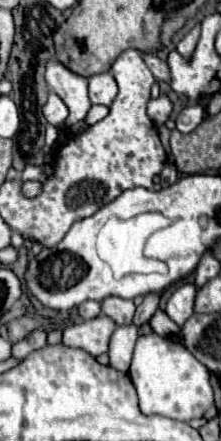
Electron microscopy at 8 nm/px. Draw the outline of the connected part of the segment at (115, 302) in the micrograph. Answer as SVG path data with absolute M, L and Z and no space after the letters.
M106 297L102 301L102 313L112 317L116 325L130 325L134 317L134 303L120 297Z

